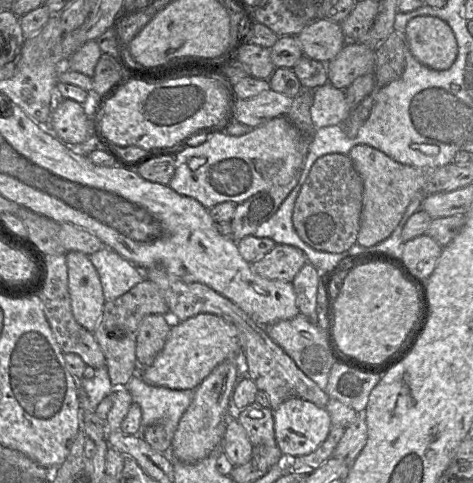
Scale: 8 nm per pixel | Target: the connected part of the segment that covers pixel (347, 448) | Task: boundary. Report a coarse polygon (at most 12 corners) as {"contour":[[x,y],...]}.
{"contour":[[364,413],[345,428],[333,457],[352,465],[367,441]]}

